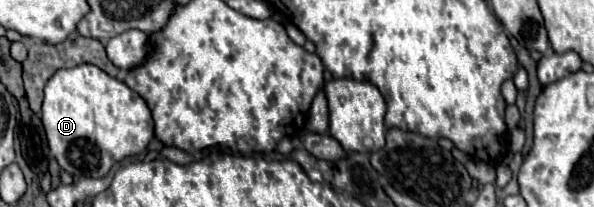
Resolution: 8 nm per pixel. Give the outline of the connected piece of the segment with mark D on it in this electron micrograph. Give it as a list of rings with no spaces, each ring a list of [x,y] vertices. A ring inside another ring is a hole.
[[[82,63],[72,69],[60,69],[48,79],[42,101],[42,125],[46,131],[50,153],[54,155],[58,165],[74,179],[104,177],[114,165],[114,161],[122,161],[128,155],[144,151],[154,137],[152,113],[146,101],[136,95],[124,81],[110,77],[108,73],[90,63]]]

